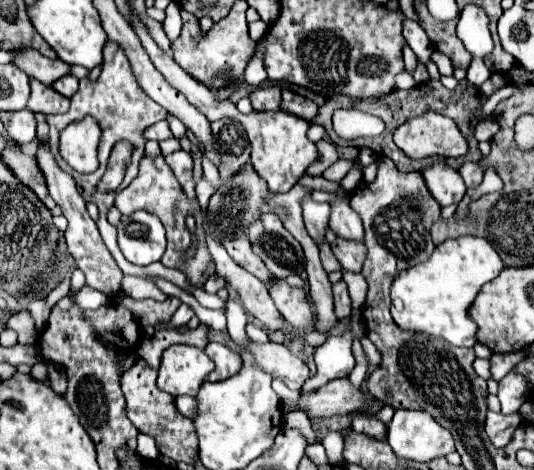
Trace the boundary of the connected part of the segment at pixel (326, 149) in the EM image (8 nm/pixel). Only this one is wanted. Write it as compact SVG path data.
M319 140L317 148L319 148L319 160L307 170L307 174L311 174L311 176L321 176L331 164L335 164L339 160L335 144L331 144L327 140Z

